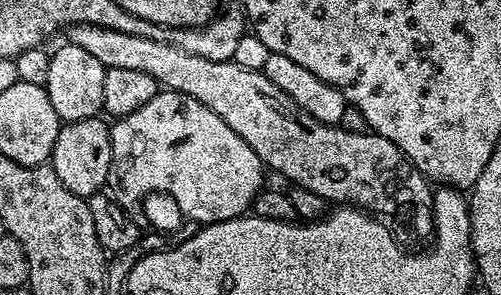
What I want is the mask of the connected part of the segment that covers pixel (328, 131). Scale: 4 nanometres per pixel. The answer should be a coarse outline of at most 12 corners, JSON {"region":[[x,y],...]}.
{"region":[[72,24],[106,68],[220,114],[327,202],[434,234],[432,188],[388,138],[316,122],[266,75]]}

